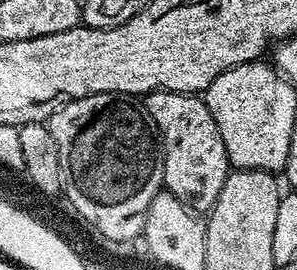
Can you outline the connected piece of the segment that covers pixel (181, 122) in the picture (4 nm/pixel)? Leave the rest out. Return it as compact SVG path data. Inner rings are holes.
M152 91L146 97L146 110L156 122L156 130L162 140L164 149L164 187L174 197L184 202L185 207L197 212L211 212L218 201L218 193L222 193L222 185L230 170L226 145L222 145L222 133L218 133L218 125L214 125L214 117L210 117L210 109L204 104L199 94L183 95L177 91Z

